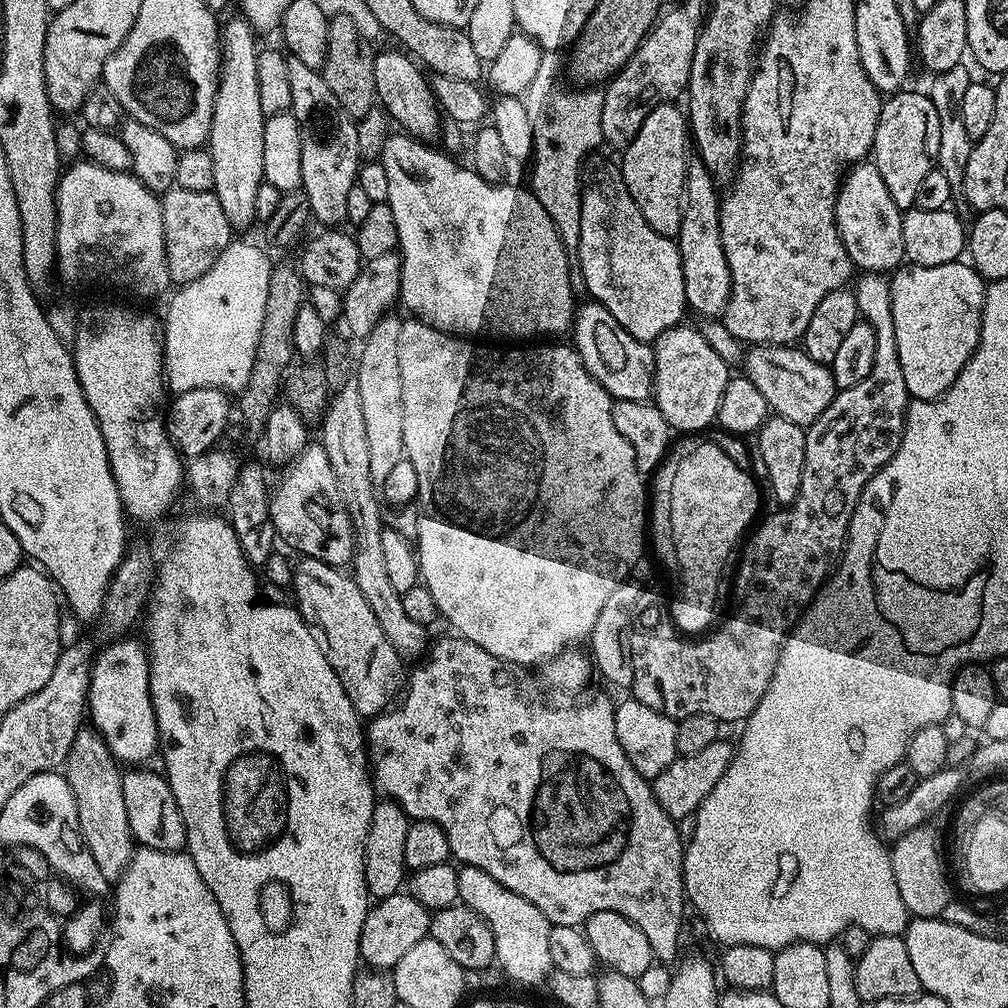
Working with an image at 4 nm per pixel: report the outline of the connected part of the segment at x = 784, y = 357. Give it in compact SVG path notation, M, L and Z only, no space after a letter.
M762 344L749 347L742 361L742 372L750 382L754 382L754 386L758 386L762 398L766 398L775 415L801 426L814 423L822 410L830 406L838 391L831 367L814 362L814 358L807 356L800 346Z

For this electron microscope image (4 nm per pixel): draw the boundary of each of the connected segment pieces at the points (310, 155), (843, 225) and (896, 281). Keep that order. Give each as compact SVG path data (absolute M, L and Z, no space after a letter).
M288 56L290 66L290 98L292 116L300 127L300 145L302 146L302 178L300 188L306 194L312 211L311 219L320 226L340 226L346 221L346 198L357 183L357 173L362 165L362 157L358 148L357 121L348 116L346 110L339 105L334 93L326 86L321 73L315 68L298 62L298 58Z
M875 164L852 165L841 179L840 192L836 195L836 229L846 246L846 254L861 273L892 274L905 263L903 221L904 212L890 198L890 190L886 190L886 182L882 182Z
M955 260L954 262L946 262L942 266L926 266L923 268L914 264L901 267L891 277L890 283L892 285L892 309L894 310L894 342L898 342L898 362L902 362L902 378L906 378L906 390L912 400L936 400L939 396L945 396L948 393L950 386L956 381L958 374L962 374L966 362L972 357L978 346L986 282L976 273L976 269L972 267L971 263Z

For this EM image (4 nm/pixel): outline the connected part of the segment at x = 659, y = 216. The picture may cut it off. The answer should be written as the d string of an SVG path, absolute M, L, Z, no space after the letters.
M665 102L650 110L650 114L646 114L646 122L642 122L642 130L634 134L628 147L623 149L621 156L624 157L618 160L626 190L637 203L642 217L657 234L671 238L675 237L682 222L684 183L690 156L688 117L676 106L675 103Z

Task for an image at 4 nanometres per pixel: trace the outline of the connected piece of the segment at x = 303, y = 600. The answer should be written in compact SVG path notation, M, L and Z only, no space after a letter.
M301 557L293 567L292 585L297 611L309 627L319 630L327 661L338 674L351 705L362 718L380 715L403 691L406 668L402 666L403 659L387 641L358 584L339 568L330 567L320 559Z

